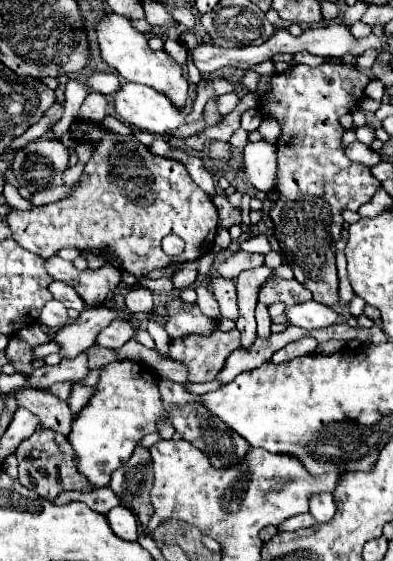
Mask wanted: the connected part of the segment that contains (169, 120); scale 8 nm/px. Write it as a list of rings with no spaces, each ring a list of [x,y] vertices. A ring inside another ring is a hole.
[[[126,82],[116,94],[114,94],[114,108],[116,114],[122,122],[130,124],[136,130],[144,130],[144,132],[154,132],[154,134],[170,134],[172,130],[176,130],[178,126],[182,126],[188,118],[188,114],[192,112],[192,104],[194,100],[188,98],[186,106],[178,108],[172,106],[172,100],[166,94],[160,94],[158,90],[152,90],[152,86],[144,86],[144,84],[132,84]]]

